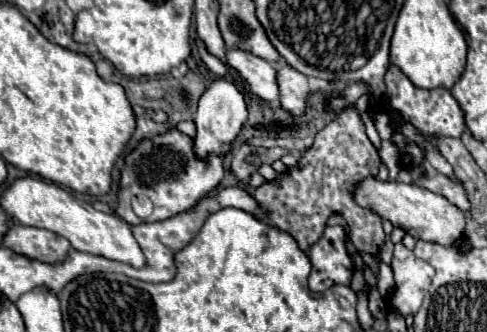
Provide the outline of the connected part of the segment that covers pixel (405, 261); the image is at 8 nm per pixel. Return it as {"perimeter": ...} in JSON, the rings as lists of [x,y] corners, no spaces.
{"perimeter":[[[402,242],[394,246],[392,256],[392,270],[394,270],[394,290],[392,296],[386,300],[390,310],[398,312],[400,316],[416,314],[416,310],[422,306],[424,294],[430,288],[434,268],[416,258],[412,250],[408,250]]]}

